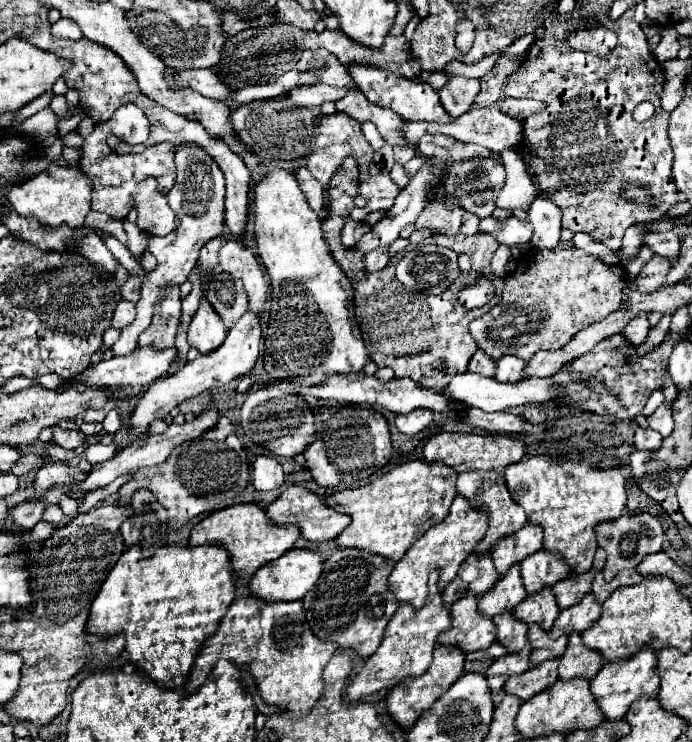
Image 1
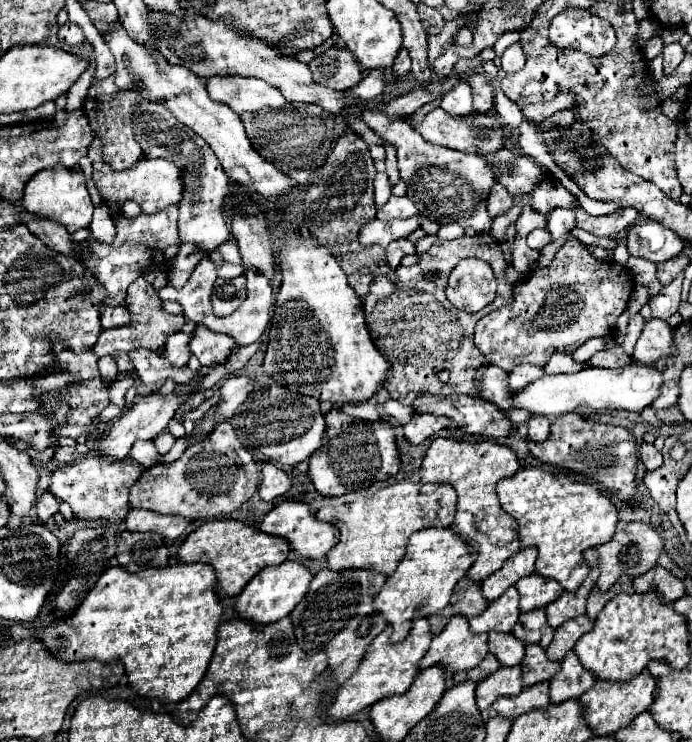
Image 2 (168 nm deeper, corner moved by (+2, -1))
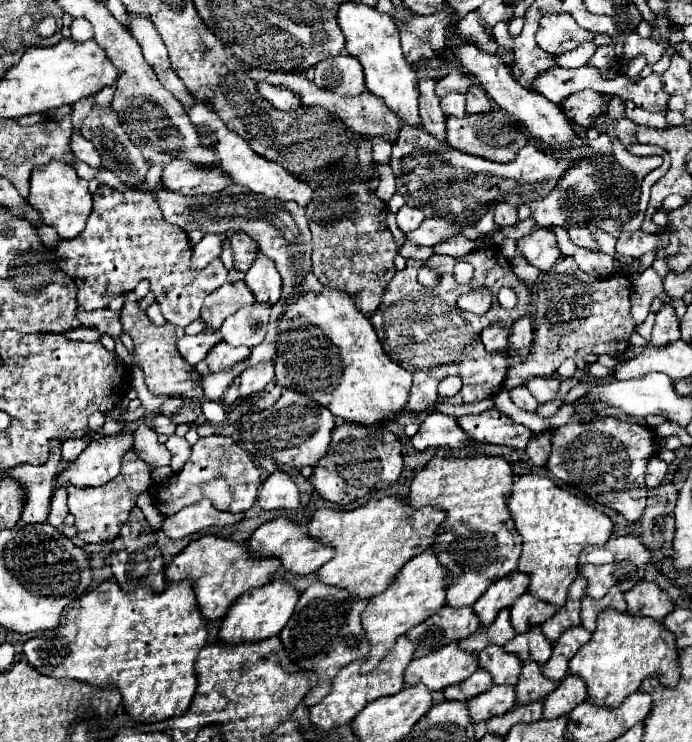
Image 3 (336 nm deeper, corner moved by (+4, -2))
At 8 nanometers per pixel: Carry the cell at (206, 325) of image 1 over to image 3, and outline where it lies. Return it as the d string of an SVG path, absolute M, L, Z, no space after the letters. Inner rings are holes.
M219 342L219 344L215 344L215 346L207 352L205 362L207 362L207 366L209 366L211 372L219 372L219 370L231 368L233 364L249 358L249 354L251 354L251 350L249 350L247 346L237 346L237 348L233 348L233 346L229 346L227 342Z

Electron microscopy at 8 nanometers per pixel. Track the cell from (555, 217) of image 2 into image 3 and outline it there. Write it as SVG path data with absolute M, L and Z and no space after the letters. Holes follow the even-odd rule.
M567 226L567 234L569 234L569 238L571 238L573 244L589 248L589 250L597 250L595 240L591 238L591 234L589 234L589 230L585 226L571 226L571 228Z

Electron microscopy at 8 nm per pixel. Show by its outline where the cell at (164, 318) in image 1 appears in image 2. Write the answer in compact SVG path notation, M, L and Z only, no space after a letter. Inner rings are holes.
M181 245L181 253L173 263L173 271L169 275L171 283L175 285L175 289L181 289L187 279L191 277L193 269L199 265L199 261L207 257L207 251L199 251L197 245Z

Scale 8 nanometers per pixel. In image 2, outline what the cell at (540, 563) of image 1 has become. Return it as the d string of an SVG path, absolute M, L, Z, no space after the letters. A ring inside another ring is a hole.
M525 577L517 581L517 591L519 591L519 609L521 613L533 611L533 609L545 609L549 603L553 603L557 597L561 597L563 589L557 585L557 581L549 581L547 577Z

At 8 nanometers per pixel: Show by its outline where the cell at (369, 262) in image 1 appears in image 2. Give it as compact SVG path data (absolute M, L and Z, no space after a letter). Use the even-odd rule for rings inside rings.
M401 239L401 241L393 241L389 247L387 247L387 261L389 261L389 267L391 269L397 269L401 259L405 255L415 255L415 243L407 241L407 239Z

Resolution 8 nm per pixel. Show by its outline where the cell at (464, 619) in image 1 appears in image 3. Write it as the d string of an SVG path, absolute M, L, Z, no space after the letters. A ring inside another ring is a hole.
M451 642L437 652L415 658L405 668L405 686L425 684L429 690L443 690L451 684L459 684L479 668L475 652L463 652L459 642Z

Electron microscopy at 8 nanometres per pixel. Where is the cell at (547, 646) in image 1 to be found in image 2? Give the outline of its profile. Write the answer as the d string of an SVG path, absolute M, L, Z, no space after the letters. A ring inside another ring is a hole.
M539 645L525 647L525 659L521 663L525 689L537 683L543 683L543 681L551 681L559 669L561 669L561 663L549 661L545 651Z

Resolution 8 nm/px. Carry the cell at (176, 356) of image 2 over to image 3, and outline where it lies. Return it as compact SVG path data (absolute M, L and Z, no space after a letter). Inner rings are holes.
M201 332L201 334L195 334L195 336L183 336L177 342L177 350L187 364L195 366L199 360L205 358L209 348L213 344L217 344L219 340L221 340L219 334L209 334L209 332Z

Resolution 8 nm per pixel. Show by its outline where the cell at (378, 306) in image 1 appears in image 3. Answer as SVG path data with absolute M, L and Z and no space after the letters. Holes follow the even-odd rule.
M491 244L477 248L461 258L435 254L427 260L427 266L435 268L439 274L445 274L445 276L441 276L441 280L443 280L441 286L437 286L435 290L427 290L427 288L421 288L419 284L409 284L407 282L409 278L397 278L397 276L387 286L387 290L383 294L383 306L375 312L375 316L371 318L371 324L385 348L387 356L413 374L413 386L411 386L409 402L407 402L409 412L423 412L423 410L429 410L433 404L437 404L439 402L437 384L445 376L451 376L451 374L457 374L463 380L463 388L457 396L463 404L477 402L487 396L495 396L501 390L499 384L503 384L503 380L505 380L507 360L503 354L487 352L485 346L479 342L479 332L485 326L489 326L491 322L497 322L501 326L511 326L515 320L519 320L521 316L527 314L527 302L529 302L529 290L513 274L509 260L507 258L503 260L503 258L505 256L501 254L501 250ZM459 260L469 262L475 268L473 282L469 286L459 286L453 280L451 266ZM481 286L487 286L493 296L503 286L513 288L519 296L517 308L503 310L503 308L499 308L497 300L493 300L493 308L483 316L461 312L455 304L457 296L467 292L467 288L481 288Z

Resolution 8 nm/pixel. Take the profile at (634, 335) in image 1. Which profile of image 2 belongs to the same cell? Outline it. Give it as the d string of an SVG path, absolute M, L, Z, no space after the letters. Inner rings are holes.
M645 321L645 329L635 345L633 361L641 365L655 365L663 357L671 357L675 353L673 329L667 321Z

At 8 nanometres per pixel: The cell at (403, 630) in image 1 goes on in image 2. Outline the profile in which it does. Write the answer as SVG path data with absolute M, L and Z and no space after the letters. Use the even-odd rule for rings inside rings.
M417 617L413 621L413 629L411 633L407 635L405 641L397 643L397 645L391 645L389 643L389 637L391 637L391 627L387 625L381 635L375 637L375 641L369 645L369 649L365 651L357 671L343 683L343 687L337 691L331 707L327 707L327 715L335 721L343 721L355 713L359 713L361 709L367 709L371 707L373 703L385 699L385 697L391 697L391 695L401 695L405 693L415 675L417 675L417 665L421 661L421 657L427 653L429 649L429 643L431 643L431 631L429 631L429 623L425 617Z

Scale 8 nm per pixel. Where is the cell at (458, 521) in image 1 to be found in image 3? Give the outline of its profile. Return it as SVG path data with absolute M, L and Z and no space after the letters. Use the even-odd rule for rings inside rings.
M427 548L423 554L417 554L399 570L397 578L383 594L377 594L369 600L363 612L363 628L371 642L371 654L369 660L363 664L361 672L371 672L381 662L383 654L387 654L391 646L395 646L397 636L405 634L407 630L411 630L411 626L417 626L419 622L437 614L445 606L445 592L449 586L447 578L447 570L439 566L435 550Z

